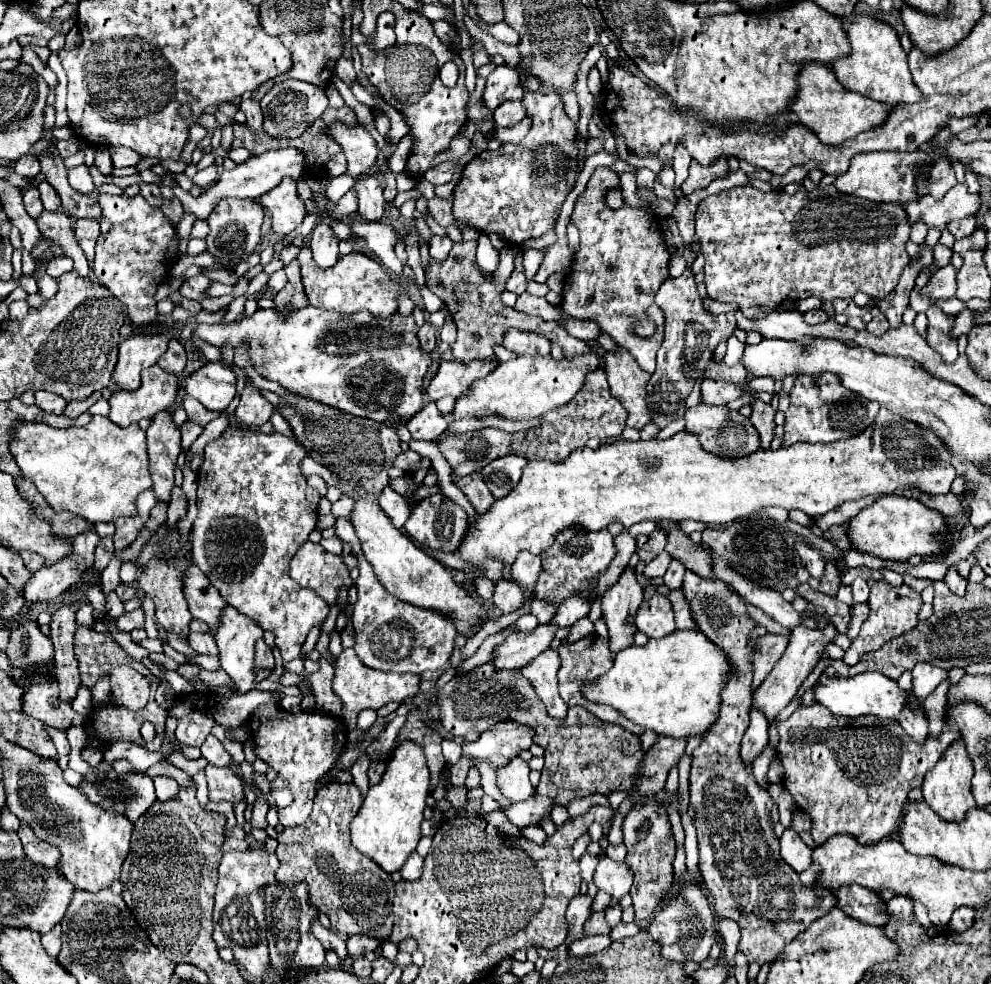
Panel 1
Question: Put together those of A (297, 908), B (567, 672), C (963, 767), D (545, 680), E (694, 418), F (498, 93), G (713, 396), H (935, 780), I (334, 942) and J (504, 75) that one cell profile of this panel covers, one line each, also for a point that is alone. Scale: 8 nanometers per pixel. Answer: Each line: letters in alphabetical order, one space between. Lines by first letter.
A
B
C H
D
E
F J
G
I

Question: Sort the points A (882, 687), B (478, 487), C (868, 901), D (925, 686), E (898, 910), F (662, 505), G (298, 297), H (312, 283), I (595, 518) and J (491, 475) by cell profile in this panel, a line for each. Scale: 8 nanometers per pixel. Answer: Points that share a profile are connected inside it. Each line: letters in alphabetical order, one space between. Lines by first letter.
A
B
C
D
E
F I
G
H
J

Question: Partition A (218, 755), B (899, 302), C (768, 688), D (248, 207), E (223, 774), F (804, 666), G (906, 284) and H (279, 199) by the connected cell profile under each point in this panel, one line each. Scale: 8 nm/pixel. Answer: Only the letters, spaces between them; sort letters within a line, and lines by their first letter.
A
B G
C F
D
E
H

